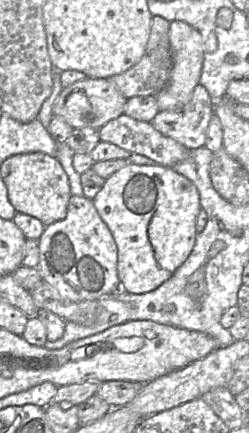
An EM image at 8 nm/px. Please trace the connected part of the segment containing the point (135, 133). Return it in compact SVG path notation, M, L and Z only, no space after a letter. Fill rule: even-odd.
M125 113L110 120L98 131L101 141L147 157L163 167L171 168L184 161L191 151L161 134L151 123L135 120Z

